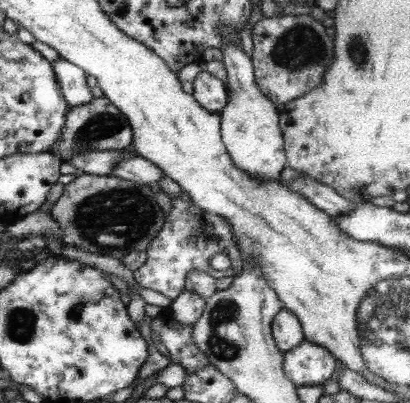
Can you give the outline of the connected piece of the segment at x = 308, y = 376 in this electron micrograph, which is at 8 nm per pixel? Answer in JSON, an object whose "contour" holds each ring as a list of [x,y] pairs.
{"contour":[[[304,340],[283,355],[286,377],[298,386],[324,385],[338,360],[325,347]]]}

